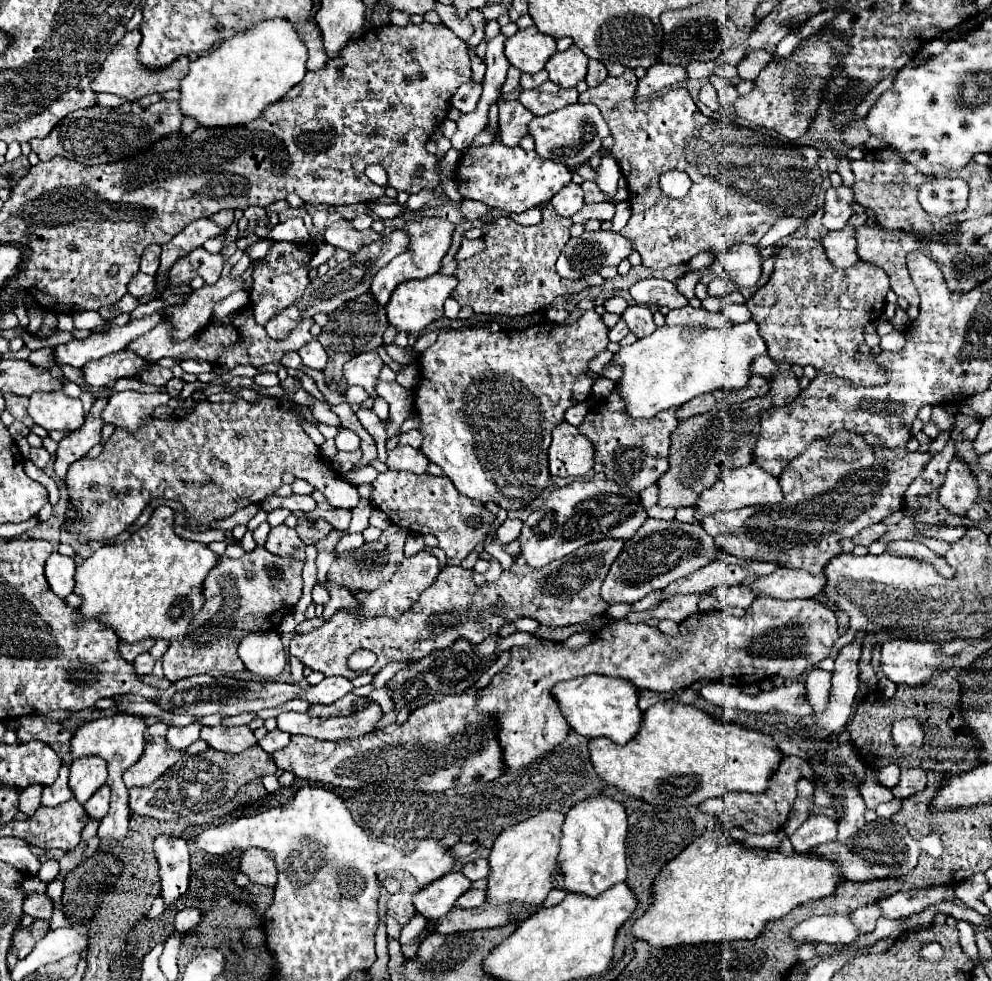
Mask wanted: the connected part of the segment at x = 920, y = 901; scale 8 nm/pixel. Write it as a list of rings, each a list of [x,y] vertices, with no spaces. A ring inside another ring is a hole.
[[[938,885],[938,887],[926,887],[922,891],[906,891],[906,893],[894,893],[888,899],[878,901],[882,907],[882,915],[888,919],[906,919],[922,913],[930,905],[938,905],[942,901],[958,903],[953,897],[953,887]]]

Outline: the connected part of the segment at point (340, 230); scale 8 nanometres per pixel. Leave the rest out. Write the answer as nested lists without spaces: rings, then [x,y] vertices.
[[[338,225],[328,231],[328,243],[334,247],[342,247],[350,253],[358,253],[364,245],[370,245],[372,241],[382,239],[384,235],[378,235],[376,231],[356,231],[350,225]]]

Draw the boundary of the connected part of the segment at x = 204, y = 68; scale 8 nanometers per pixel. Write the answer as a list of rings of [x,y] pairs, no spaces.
[[[258,21],[258,25],[240,29],[210,53],[190,61],[190,71],[180,83],[182,113],[194,117],[204,127],[244,125],[304,79],[306,59],[308,47],[292,21]]]

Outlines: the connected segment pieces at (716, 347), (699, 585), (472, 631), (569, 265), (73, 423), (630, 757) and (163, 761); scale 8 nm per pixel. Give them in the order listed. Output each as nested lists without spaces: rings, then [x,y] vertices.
[[[753,319],[722,329],[702,329],[702,325],[664,325],[634,345],[620,347],[612,361],[624,365],[624,375],[616,383],[632,417],[654,417],[658,411],[680,407],[690,399],[716,389],[742,389],[756,357],[768,355],[768,345],[758,333]]]
[[[718,559],[710,565],[682,577],[682,581],[674,581],[664,589],[666,599],[674,597],[676,593],[704,593],[710,587],[718,585],[740,585],[746,579],[746,569],[740,563],[730,559]]]
[[[604,539],[598,543],[590,543],[582,549],[578,549],[576,553],[572,553],[570,557],[554,561],[542,569],[530,569],[530,565],[526,565],[526,561],[522,561],[522,557],[516,557],[512,567],[502,571],[502,575],[496,583],[486,583],[480,587],[474,585],[474,581],[470,579],[470,571],[466,571],[462,567],[444,567],[440,571],[440,575],[436,577],[434,585],[430,585],[430,589],[426,589],[426,593],[422,593],[422,597],[414,603],[414,607],[408,613],[404,613],[400,617],[370,617],[370,619],[360,621],[352,613],[338,611],[320,629],[294,635],[290,641],[290,655],[296,655],[306,667],[310,667],[312,671],[320,671],[326,677],[340,675],[340,677],[346,677],[352,681],[356,677],[356,673],[350,671],[348,657],[358,649],[368,649],[368,651],[376,653],[378,661],[368,671],[368,673],[376,675],[390,661],[422,659],[432,651],[450,647],[456,639],[468,639],[472,645],[478,645],[486,637],[494,635],[502,625],[506,625],[518,617],[530,617],[530,619],[536,619],[540,625],[552,625],[552,627],[582,623],[592,615],[608,611],[610,605],[606,605],[606,601],[602,601],[600,587],[602,587],[602,581],[606,579],[608,567],[612,565],[614,557],[618,557],[618,553],[622,551],[622,545],[624,543],[616,541],[616,539]]]
[[[584,231],[580,237],[574,237],[564,245],[564,249],[556,261],[556,271],[564,279],[584,279],[586,275],[598,273],[600,267],[604,267],[604,265],[620,265],[620,261],[626,259],[630,253],[632,253],[632,243],[626,237],[622,237],[620,233]]]
[[[62,391],[32,393],[28,413],[34,423],[46,431],[76,431],[84,423],[82,401],[68,397]]]
[[[674,699],[660,701],[646,709],[638,737],[626,745],[614,745],[606,737],[596,737],[590,739],[588,749],[596,773],[608,785],[614,785],[636,799],[656,805],[700,805],[710,797],[724,797],[732,791],[764,793],[782,761],[782,751],[772,735],[756,729],[746,729],[742,725],[722,723],[720,719],[708,715],[704,709]]]
[[[150,737],[140,761],[124,773],[124,783],[128,789],[150,785],[178,759],[180,759],[180,751],[172,749],[166,737]]]

